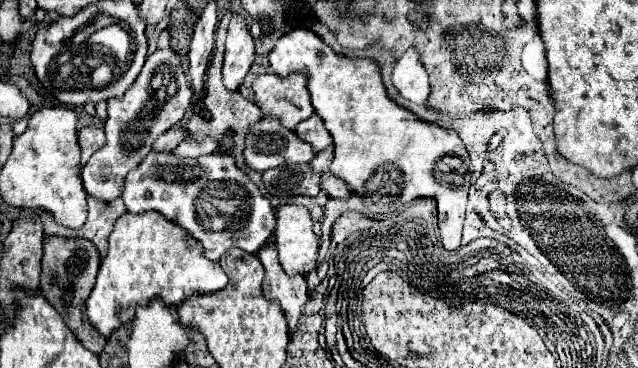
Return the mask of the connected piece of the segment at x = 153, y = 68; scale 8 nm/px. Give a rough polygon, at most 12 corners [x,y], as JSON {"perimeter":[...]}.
{"perimeter":[[156,50],[108,102],[106,144],[82,168],[88,194],[126,174],[192,104],[180,56]]}

